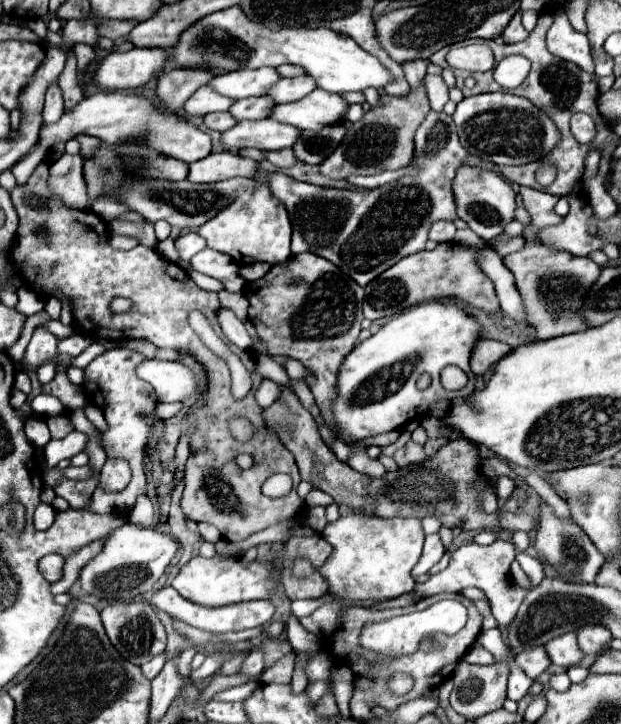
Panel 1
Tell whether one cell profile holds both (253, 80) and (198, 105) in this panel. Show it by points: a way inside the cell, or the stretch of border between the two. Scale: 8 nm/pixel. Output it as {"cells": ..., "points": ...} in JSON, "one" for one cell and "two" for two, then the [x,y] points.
{"cells":"two","points":[[209,84],[210,87],[215,88],[215,90],[221,92],[222,95],[237,100]]}

